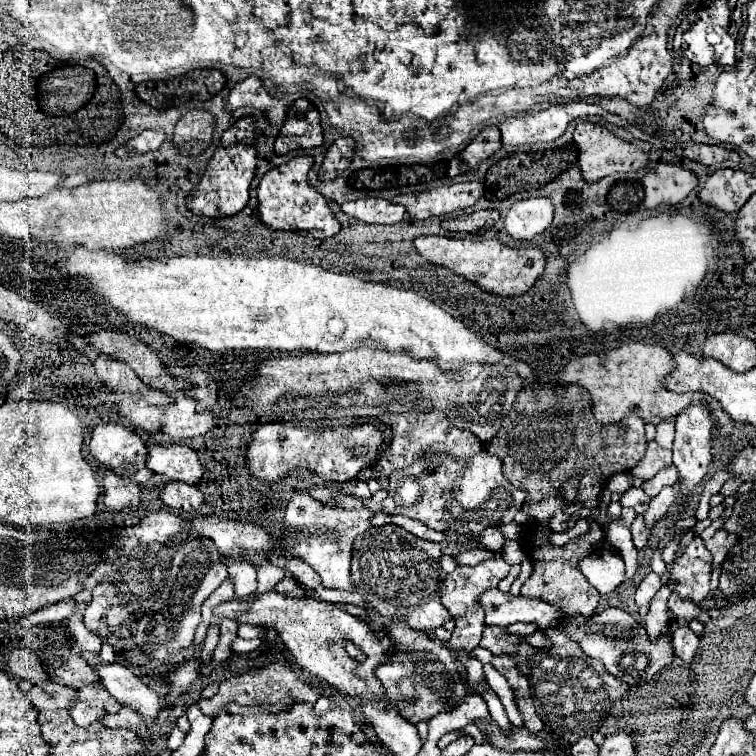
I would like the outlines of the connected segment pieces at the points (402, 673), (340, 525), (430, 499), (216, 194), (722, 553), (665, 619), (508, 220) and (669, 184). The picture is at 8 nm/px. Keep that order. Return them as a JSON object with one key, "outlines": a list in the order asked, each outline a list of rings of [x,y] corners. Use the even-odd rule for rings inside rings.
{"outlines":[[[[391,620],[379,634],[381,634],[381,638],[389,638],[389,642],[393,642],[393,648],[387,652],[389,662],[381,664],[375,670],[375,676],[385,686],[387,696],[395,702],[397,710],[401,712],[401,716],[405,720],[409,720],[411,724],[429,722],[439,712],[447,712],[449,708],[459,706],[461,700],[465,696],[469,696],[469,688],[465,686],[465,682],[457,670],[455,656],[441,640],[429,638],[425,632],[413,630],[411,626],[407,626],[405,620]],[[409,676],[415,678],[413,704],[401,700],[401,692],[399,692],[399,680],[405,680]]],[[[295,492],[285,508],[285,528],[287,538],[281,538],[279,546],[293,556],[301,556],[323,580],[327,588],[351,590],[351,550],[357,534],[362,534],[369,528],[369,518],[373,512],[369,508],[357,510],[339,510],[327,508],[319,500],[311,498],[305,492]]],[[[481,448],[471,460],[451,460],[425,452],[411,466],[395,470],[387,478],[387,498],[375,506],[375,512],[401,514],[423,522],[425,526],[443,532],[479,532],[487,526],[499,526],[513,522],[517,510],[525,502],[525,492],[511,486],[503,476],[503,460],[491,456],[487,448]],[[437,460],[437,468],[429,470],[429,462]]],[[[245,116],[237,120],[229,130],[225,130],[217,152],[209,160],[209,168],[205,170],[201,182],[191,192],[191,198],[187,202],[191,212],[209,218],[221,218],[221,216],[233,216],[247,206],[249,188],[257,170],[255,140],[257,140],[257,126],[253,116]]],[[[717,530],[715,536],[711,540],[705,542],[705,546],[709,548],[709,552],[713,554],[713,566],[721,566],[721,562],[725,560],[729,548],[733,548],[737,544],[739,536],[733,532],[725,532],[725,530]]],[[[661,586],[657,590],[657,594],[653,596],[651,600],[651,606],[649,606],[649,612],[645,616],[645,630],[647,630],[647,636],[649,640],[657,640],[659,634],[667,628],[669,624],[669,608],[667,608],[667,600],[671,596],[671,590],[669,586]]],[[[549,196],[517,200],[505,216],[505,230],[517,240],[531,240],[551,226],[553,214],[555,206]]],[[[659,164],[643,176],[645,208],[659,204],[679,204],[697,186],[697,176],[677,164]]]]}

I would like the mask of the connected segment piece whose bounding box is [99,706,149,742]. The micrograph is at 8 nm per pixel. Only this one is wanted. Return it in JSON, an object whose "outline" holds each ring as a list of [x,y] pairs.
{"outline":[[[121,706],[121,710],[117,714],[105,714],[103,718],[99,718],[107,728],[129,728],[133,730],[137,736],[141,736],[145,742],[149,742],[149,736],[147,736],[147,728],[143,724],[143,718],[127,708],[127,706]]]}

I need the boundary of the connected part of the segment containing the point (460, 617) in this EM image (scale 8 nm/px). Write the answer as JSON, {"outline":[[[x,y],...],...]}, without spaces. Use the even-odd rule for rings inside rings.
{"outline":[[[485,560],[485,562],[479,562],[477,566],[457,566],[453,574],[445,578],[445,586],[441,590],[441,604],[447,608],[447,612],[451,612],[455,620],[455,630],[449,640],[449,646],[453,650],[461,650],[461,648],[473,650],[479,646],[481,632],[485,626],[483,606],[479,604],[479,598],[485,590],[497,588],[499,580],[503,580],[507,574],[509,574],[509,564],[505,560]]]}

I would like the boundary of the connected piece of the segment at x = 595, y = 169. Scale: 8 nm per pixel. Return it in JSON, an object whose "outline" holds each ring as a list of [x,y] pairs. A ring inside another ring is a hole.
{"outline":[[[579,122],[573,134],[573,142],[579,150],[579,168],[583,172],[583,178],[587,182],[595,182],[603,176],[609,176],[613,172],[633,172],[641,170],[649,164],[649,154],[643,150],[637,150],[629,146],[629,142],[621,140],[619,136],[611,134],[607,128],[593,124],[593,122]]]}

